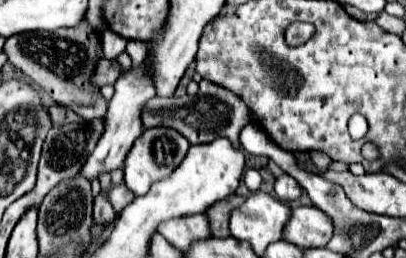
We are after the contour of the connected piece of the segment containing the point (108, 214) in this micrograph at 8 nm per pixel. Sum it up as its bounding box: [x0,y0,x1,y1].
[93,192,115,224]

